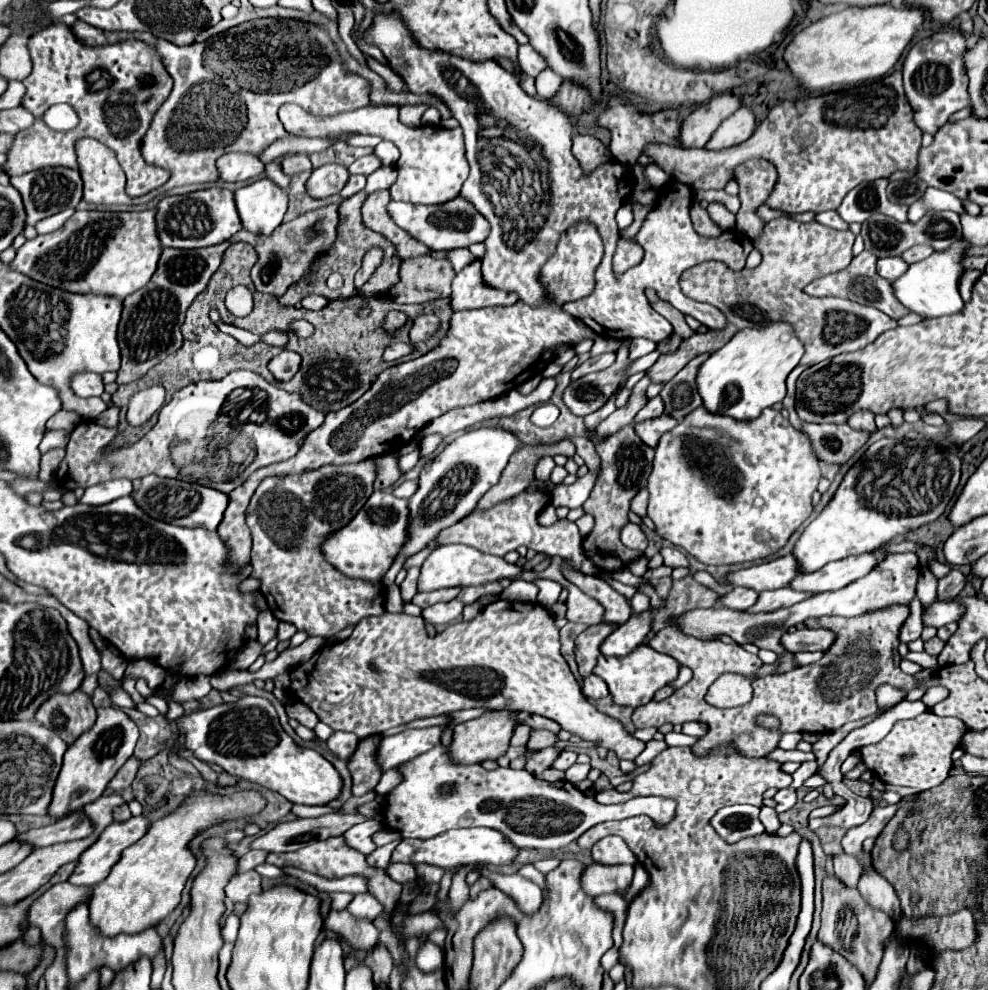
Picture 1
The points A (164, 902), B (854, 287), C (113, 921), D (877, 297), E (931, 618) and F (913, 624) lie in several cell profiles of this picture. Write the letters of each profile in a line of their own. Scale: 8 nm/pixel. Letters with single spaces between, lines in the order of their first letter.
A C
B D
E
F

